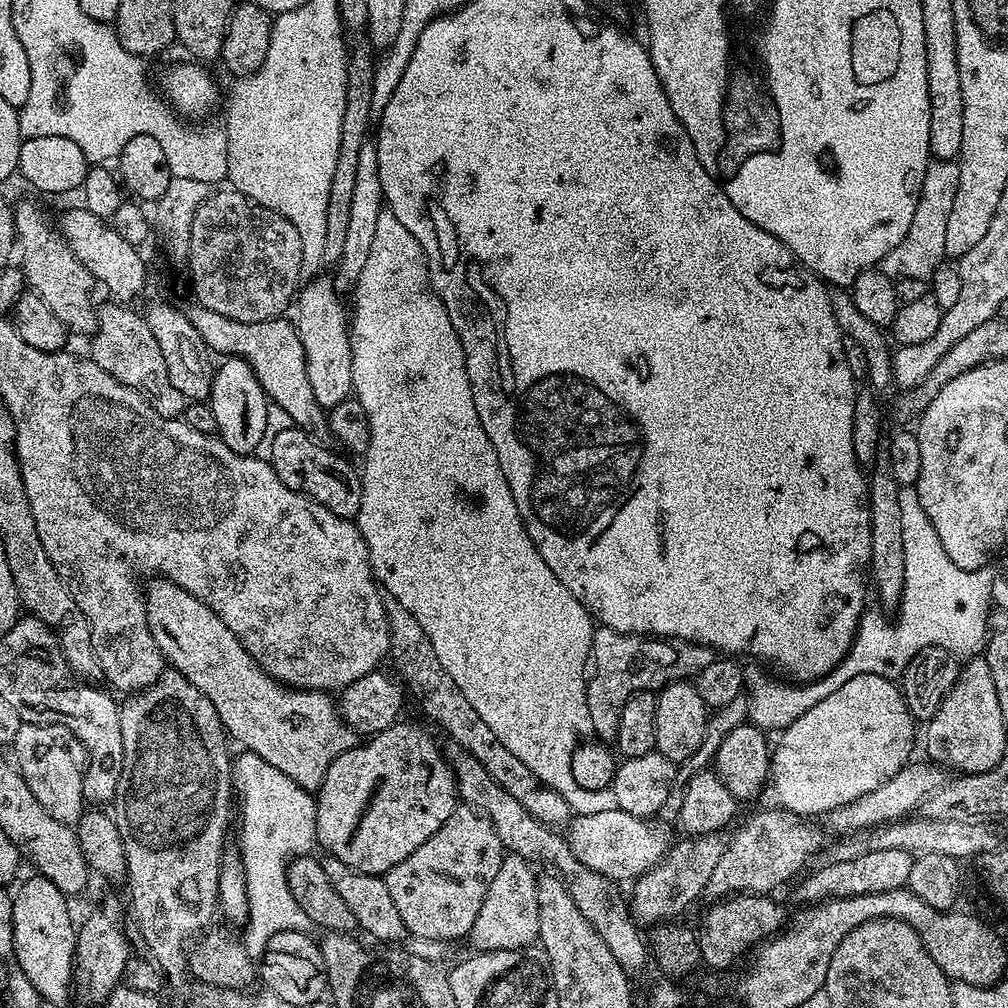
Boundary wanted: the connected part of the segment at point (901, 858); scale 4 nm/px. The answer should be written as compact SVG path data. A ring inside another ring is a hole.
M870 850L870 854L862 854L859 858L850 858L850 862L824 862L817 872L812 872L796 888L796 896L801 905L821 904L824 900L846 898L858 894L882 894L886 890L898 890L907 885L910 868L914 857L902 850Z

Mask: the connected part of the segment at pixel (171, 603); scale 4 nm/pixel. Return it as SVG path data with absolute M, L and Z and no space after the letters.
M163 578L153 579L149 584L152 585L149 588L147 585L144 592L146 622L165 661L190 683L198 686L210 702L214 702L214 710L218 710L225 733L235 743L237 740L241 749L258 754L258 758L266 758L270 766L294 778L298 786L307 790L319 789L334 758L355 748L358 743L357 733L341 721L337 701L327 692L290 688L275 680L269 672L262 670L258 661L244 649L242 642L238 642L234 630L230 630L230 626L226 626L226 622L222 622L222 618L218 618L206 602L194 598L194 594L182 590L182 586Z

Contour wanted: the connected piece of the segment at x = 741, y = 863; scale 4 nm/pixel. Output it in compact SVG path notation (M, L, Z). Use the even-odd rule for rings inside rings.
M779 806L771 807L754 813L736 833L733 831L729 835L726 850L722 850L722 858L718 858L714 874L710 874L706 889L709 897L775 893L775 888L782 887L820 847L825 847L825 833L812 825L815 823L785 812Z

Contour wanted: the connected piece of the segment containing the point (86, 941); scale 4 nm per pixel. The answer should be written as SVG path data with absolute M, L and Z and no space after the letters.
M108 900L101 908L96 908L84 921L79 921L76 929L76 958L74 980L80 984L80 996L88 1004L103 1005L104 1000L121 984L130 955L128 936L120 921L120 908Z

